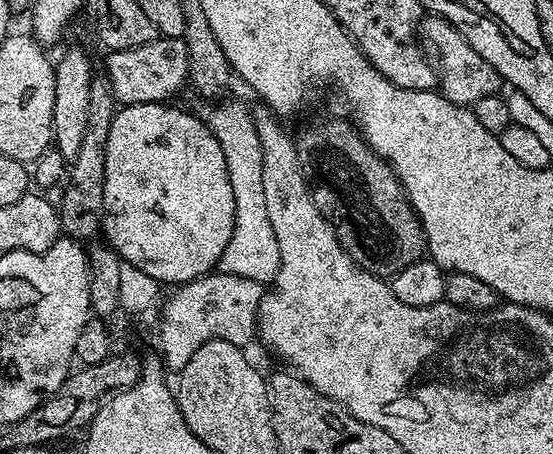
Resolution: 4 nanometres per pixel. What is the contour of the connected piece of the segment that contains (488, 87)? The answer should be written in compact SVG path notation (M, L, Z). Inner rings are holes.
M425 16L418 26L418 37L429 50L432 48L436 52L434 64L438 74L438 89L450 103L470 107L486 95L501 92L502 82L498 71L494 71L494 67L490 67L490 63L486 63L486 59L482 59L482 55L478 55L470 43L466 43L462 34L445 17Z

